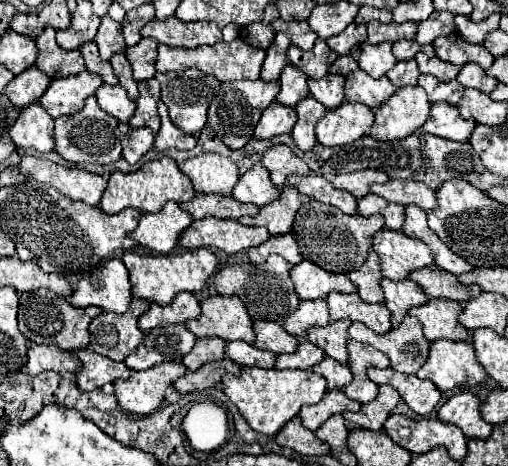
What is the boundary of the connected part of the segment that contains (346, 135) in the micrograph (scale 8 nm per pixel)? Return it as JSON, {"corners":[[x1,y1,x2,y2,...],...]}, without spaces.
{"corners":[[343,103,341,107,327,111,317,123,317,141,325,147,349,145,369,133,373,125,373,113,361,103]]}

